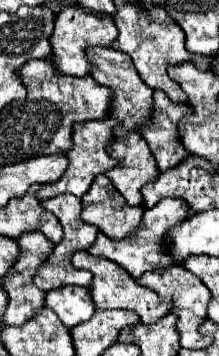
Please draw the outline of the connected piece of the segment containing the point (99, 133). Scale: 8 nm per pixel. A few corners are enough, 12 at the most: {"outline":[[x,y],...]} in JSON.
{"outline":[[111,117],[75,125],[69,169],[37,191],[83,197],[95,175],[121,165],[109,155]]}

